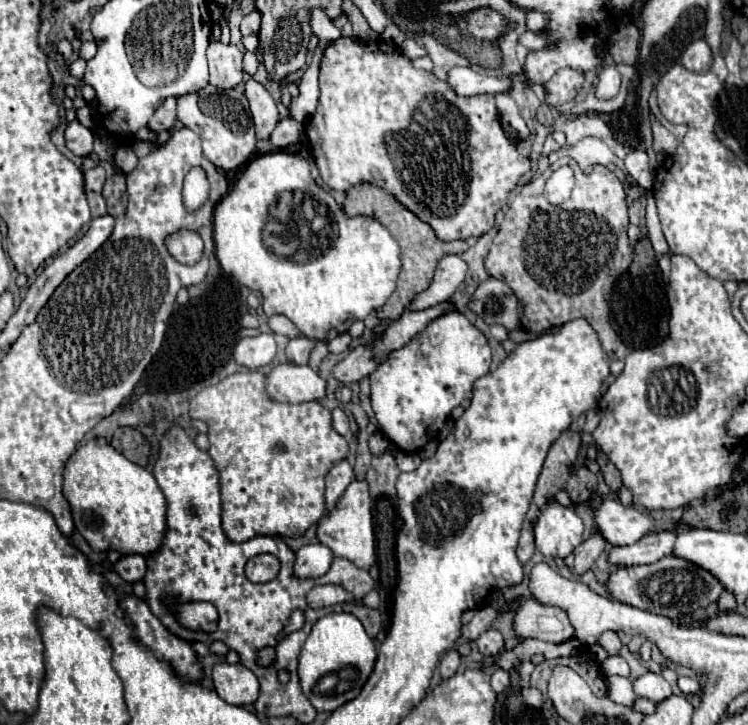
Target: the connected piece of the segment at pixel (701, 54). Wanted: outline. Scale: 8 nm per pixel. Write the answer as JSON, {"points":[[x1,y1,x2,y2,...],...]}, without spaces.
{"points":[[699,39,699,41,693,41,685,51,683,51,683,57,681,57,681,63,685,69,689,71,705,71,709,69,709,65,713,63,713,53,709,49,709,45]]}

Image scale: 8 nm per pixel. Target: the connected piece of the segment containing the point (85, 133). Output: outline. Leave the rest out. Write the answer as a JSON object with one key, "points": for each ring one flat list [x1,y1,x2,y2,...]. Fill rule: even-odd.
{"points":[[77,119,69,121,65,129,65,141,69,151,73,151,79,157,87,157,93,151,93,133,85,125,81,125]]}

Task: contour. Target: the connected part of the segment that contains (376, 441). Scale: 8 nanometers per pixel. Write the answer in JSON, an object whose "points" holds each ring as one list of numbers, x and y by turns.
{"points":[[377,431,377,433,373,433,373,435,369,437,369,447,371,447,371,453,373,453,373,455,385,453,385,451,389,449,389,439,387,439,381,431]]}

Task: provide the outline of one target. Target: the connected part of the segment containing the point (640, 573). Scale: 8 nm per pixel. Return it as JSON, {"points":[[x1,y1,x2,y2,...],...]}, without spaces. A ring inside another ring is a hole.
{"points":[[665,555,661,561,655,561,651,565,637,565,629,569,617,569,609,575,607,593,613,601,645,609,649,613,657,613,663,617,681,617,689,615,699,607,707,607,709,603,717,601,723,585,705,569,683,561,675,555]]}

